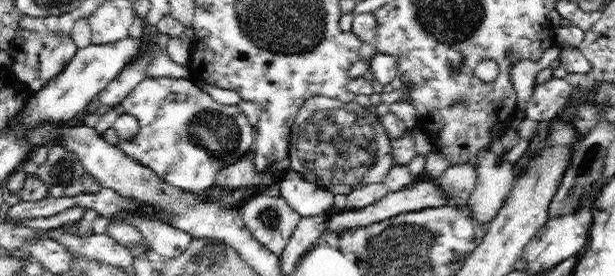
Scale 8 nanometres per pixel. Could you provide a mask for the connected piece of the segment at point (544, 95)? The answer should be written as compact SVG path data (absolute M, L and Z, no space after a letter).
M553 77L550 81L536 85L534 93L524 107L525 117L534 121L550 121L564 109L573 86L564 78Z

